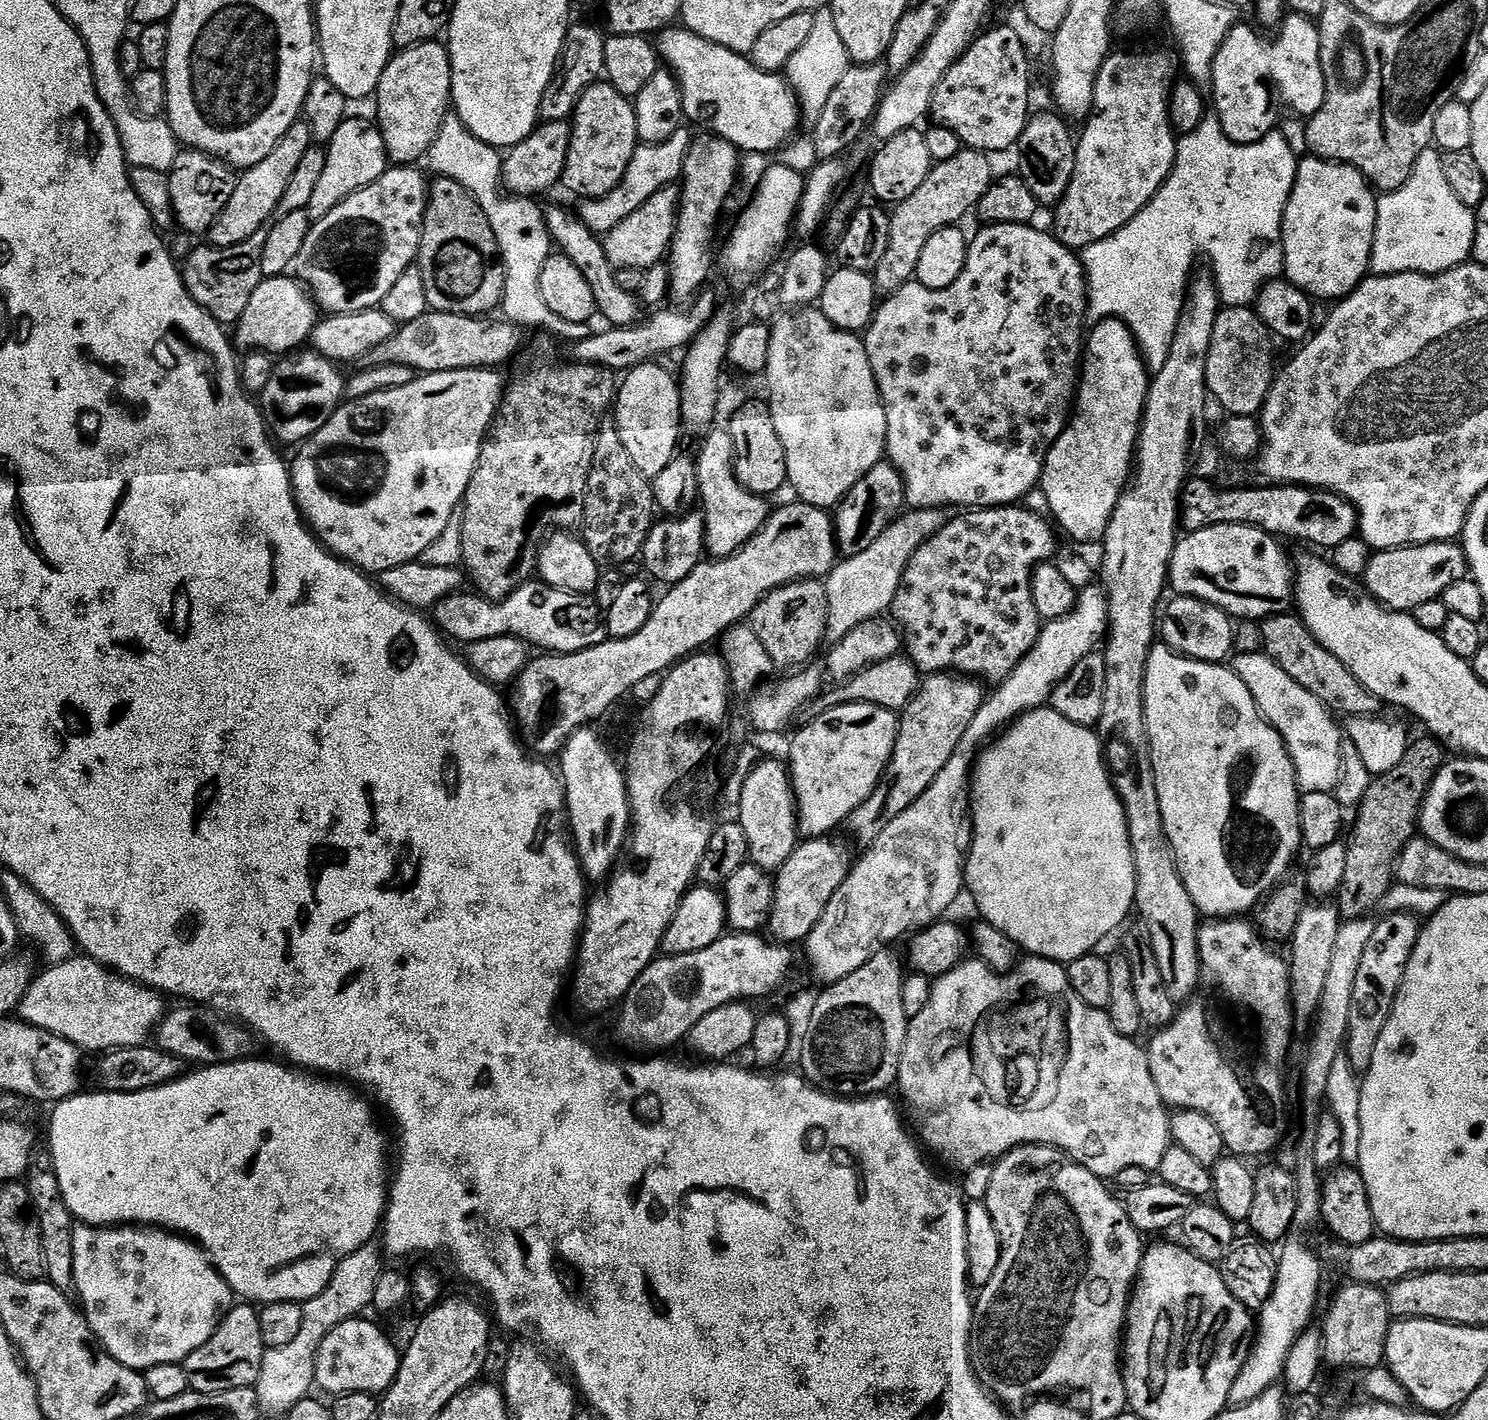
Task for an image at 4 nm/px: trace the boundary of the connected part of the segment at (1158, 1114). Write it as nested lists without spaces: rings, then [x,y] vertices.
[[[1029,955],[1021,959],[1014,971],[1003,976],[990,970],[990,966],[986,966],[981,960],[968,958],[963,964],[950,970],[950,974],[935,977],[930,1002],[926,1002],[922,1014],[909,1019],[906,1046],[900,1059],[898,1089],[900,1088],[901,1094],[904,1095],[903,1107],[909,1108],[906,1116],[910,1121],[911,1131],[918,1137],[919,1143],[929,1153],[932,1151],[942,1163],[957,1168],[957,1173],[960,1174],[979,1164],[995,1162],[1006,1153],[1021,1148],[1023,1144],[1045,1144],[1062,1150],[1075,1164],[1082,1165],[1086,1170],[1090,1170],[1090,1174],[1101,1178],[1116,1176],[1127,1168],[1156,1170],[1159,1169],[1163,1155],[1170,1147],[1170,1112],[1158,1094],[1158,1086],[1154,1086],[1154,1078],[1148,1065],[1148,1053],[1136,1043],[1133,1037],[1123,1036],[1118,1034],[1118,1030],[1114,1030],[1114,1022],[1110,1022],[1105,1009],[1086,1006],[1086,1002],[1082,1002],[1082,998],[1074,994],[1074,986],[1070,986],[1068,969],[1063,963],[1045,960],[1042,956]]]

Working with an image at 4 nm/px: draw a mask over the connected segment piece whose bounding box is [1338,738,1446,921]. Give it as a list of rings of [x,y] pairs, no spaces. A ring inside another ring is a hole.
[[[1435,738],[1427,739],[1413,739],[1402,760],[1388,773],[1371,781],[1355,809],[1356,821],[1353,824],[1351,821],[1346,836],[1346,874],[1338,893],[1338,911],[1345,921],[1356,920],[1379,905],[1394,883],[1394,869],[1400,851],[1417,835],[1424,795],[1446,762],[1445,745]]]

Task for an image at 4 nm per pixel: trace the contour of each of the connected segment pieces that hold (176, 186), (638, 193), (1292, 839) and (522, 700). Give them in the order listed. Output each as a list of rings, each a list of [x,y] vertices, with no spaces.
[[[184,148],[174,158],[174,166],[170,169],[170,202],[174,204],[177,225],[188,232],[206,234],[214,226],[218,214],[226,210],[226,202],[234,195],[234,186],[238,179],[237,169],[227,160],[219,160],[205,152],[197,152],[195,148]]]
[[[685,126],[679,128],[666,142],[657,144],[637,143],[634,150],[634,158],[630,158],[630,166],[622,178],[622,182],[610,194],[606,194],[597,200],[584,200],[578,209],[578,217],[590,231],[597,234],[606,234],[622,222],[622,218],[630,218],[638,206],[650,202],[654,194],[663,188],[671,188],[684,175],[684,163],[686,154],[690,150],[694,139],[694,132],[691,127]]]
[[[1163,642],[1153,647],[1150,658],[1146,662],[1144,721],[1148,731],[1148,750],[1152,754],[1152,769],[1158,786],[1158,802],[1162,806],[1162,822],[1172,853],[1176,856],[1176,868],[1180,872],[1186,890],[1190,890],[1190,898],[1194,902],[1197,913],[1204,918],[1240,918],[1248,914],[1244,912],[1251,913],[1268,893],[1293,871],[1292,863],[1295,862],[1296,855],[1302,852],[1300,838],[1302,792],[1297,787],[1294,762],[1291,761],[1278,730],[1272,728],[1260,715],[1250,690],[1246,688],[1246,683],[1235,675],[1231,667],[1223,663],[1208,664],[1205,660],[1193,660],[1191,656],[1179,655]]]
[[[800,501],[791,502],[769,513],[758,534],[732,556],[703,560],[682,582],[671,585],[661,600],[655,601],[650,618],[638,634],[621,640],[607,639],[592,649],[578,653],[540,654],[529,659],[526,670],[515,681],[514,720],[523,743],[535,755],[552,758],[580,728],[595,725],[620,699],[627,697],[638,682],[652,674],[667,673],[681,660],[715,642],[728,630],[745,621],[762,597],[782,585],[796,580],[827,577],[838,562],[838,549],[833,517],[822,508]]]

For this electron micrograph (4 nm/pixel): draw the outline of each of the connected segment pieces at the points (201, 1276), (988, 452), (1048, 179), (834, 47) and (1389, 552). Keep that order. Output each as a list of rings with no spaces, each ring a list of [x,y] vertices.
[[[77,1223],[74,1230],[74,1292],[75,1295],[80,1295],[79,1307],[104,1349],[118,1362],[122,1362],[122,1366],[130,1366],[137,1370],[147,1370],[154,1366],[166,1366],[167,1364],[183,1364],[186,1358],[190,1358],[190,1354],[194,1354],[194,1350],[198,1350],[198,1346],[206,1346],[206,1342],[210,1342],[214,1330],[218,1330],[220,1319],[234,1304],[232,1287],[224,1281],[220,1271],[212,1265],[203,1248],[195,1240],[190,1240],[175,1232],[166,1232],[163,1228],[155,1226],[94,1228],[90,1224]]]
[[[989,224],[971,237],[968,257],[958,282],[946,290],[931,292],[926,286],[910,283],[902,286],[877,307],[876,315],[863,333],[864,349],[874,370],[880,401],[886,410],[887,463],[893,464],[904,479],[904,499],[909,509],[938,508],[949,510],[979,510],[1016,506],[1023,496],[1037,491],[1044,473],[1044,463],[1054,442],[1067,428],[1074,411],[1076,389],[1082,371],[1082,345],[1086,340],[1088,315],[1088,279],[1084,277],[1081,257],[1056,239],[1051,231],[1039,232],[1029,224]]]
[[[1055,110],[1049,112],[1040,112],[1029,115],[1026,126],[1020,135],[1018,145],[1018,153],[1020,152],[1020,169],[1018,175],[1022,182],[1026,184],[1027,189],[1037,200],[1040,206],[1055,206],[1060,203],[1060,199],[1066,194],[1066,190],[1070,186],[1070,178],[1074,178],[1074,166],[1076,165],[1076,141],[1077,137],[1072,136],[1069,121],[1061,116]]]
[[[820,10],[815,13],[813,33],[806,44],[792,58],[786,67],[786,79],[800,101],[800,110],[803,119],[814,122],[822,114],[822,106],[834,91],[834,86],[842,82],[842,74],[850,67],[848,51],[842,46],[842,37],[838,34],[838,26],[834,26],[831,11]]]
[[[1459,543],[1409,544],[1402,548],[1386,548],[1372,555],[1362,584],[1367,595],[1379,604],[1393,612],[1412,614],[1422,602],[1441,599],[1448,587],[1465,579],[1469,572],[1468,559]]]

